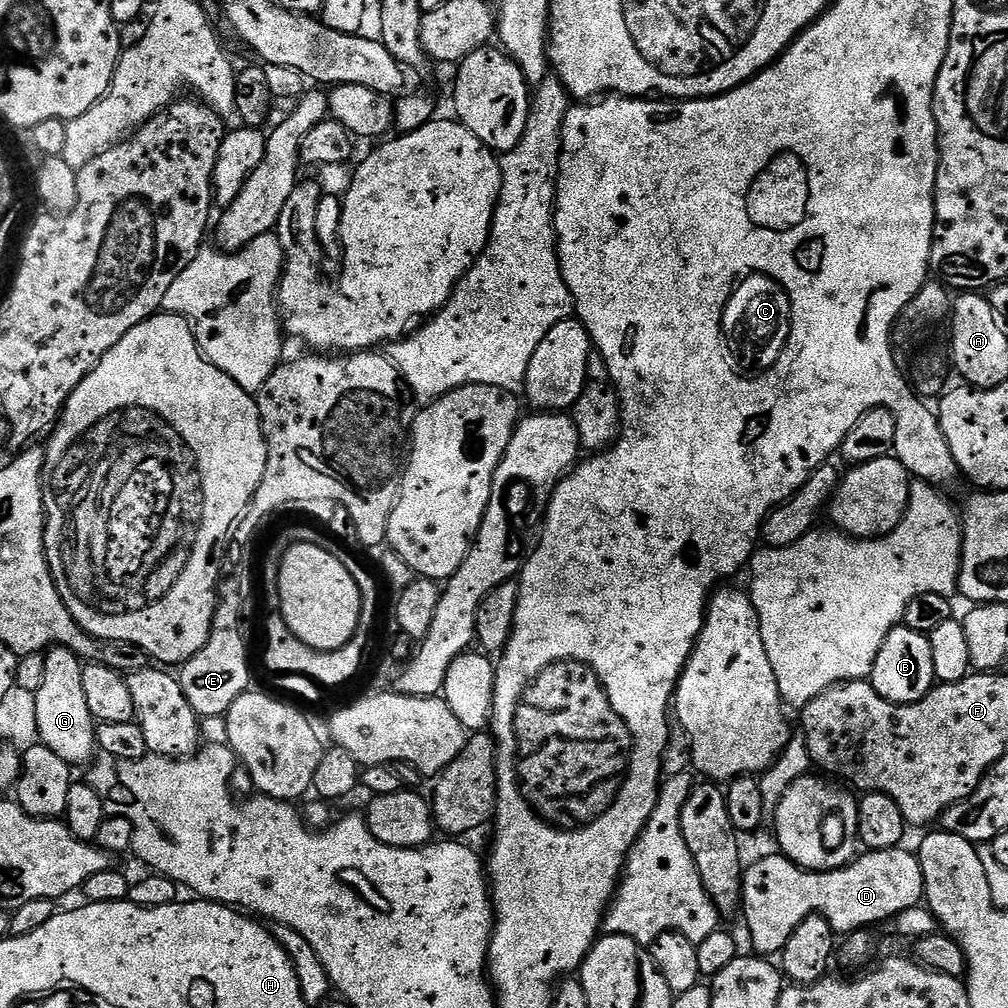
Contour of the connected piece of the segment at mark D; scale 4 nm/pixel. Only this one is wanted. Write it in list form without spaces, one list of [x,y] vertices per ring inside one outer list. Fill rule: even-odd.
[[[907,847],[887,848],[881,852],[871,850],[857,855],[845,868],[835,868],[829,872],[812,872],[808,868],[799,868],[793,860],[783,854],[764,856],[742,872],[742,913],[748,919],[748,932],[752,935],[752,944],[757,953],[783,953],[790,934],[806,922],[806,918],[823,914],[837,934],[851,934],[871,929],[871,924],[891,921],[900,912],[910,910],[924,900],[924,879],[922,866],[915,851],[907,852]]]

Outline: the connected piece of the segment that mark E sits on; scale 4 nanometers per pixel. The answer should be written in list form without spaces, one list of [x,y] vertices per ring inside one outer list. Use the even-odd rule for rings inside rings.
[[[220,626],[208,637],[198,654],[184,661],[178,679],[197,716],[224,716],[236,699],[249,691],[252,668],[248,665],[248,650],[249,645],[236,633],[235,627]]]

